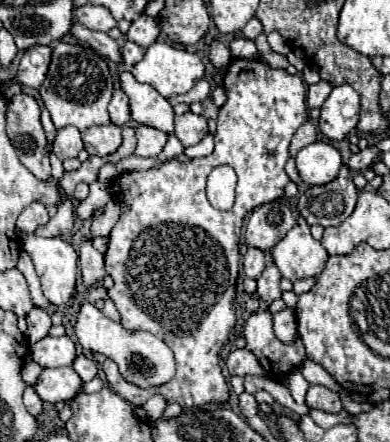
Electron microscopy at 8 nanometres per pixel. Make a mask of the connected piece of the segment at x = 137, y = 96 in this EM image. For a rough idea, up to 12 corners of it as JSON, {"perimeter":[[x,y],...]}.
{"perimeter":[[121,73],[131,119],[175,131],[173,107],[153,87]]}

